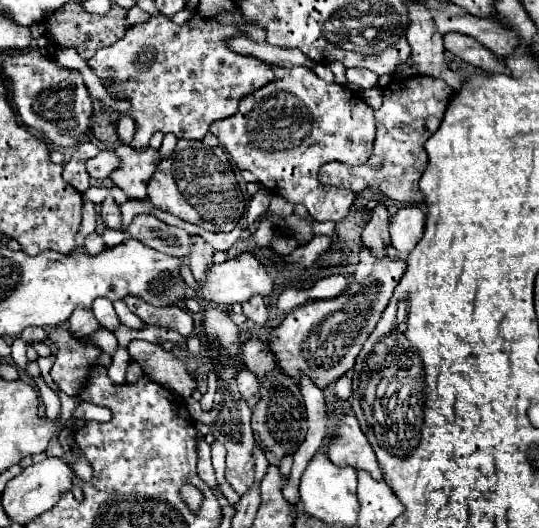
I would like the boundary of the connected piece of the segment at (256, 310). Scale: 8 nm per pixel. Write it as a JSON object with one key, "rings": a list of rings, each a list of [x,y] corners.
{"rings":[[[253,296],[251,300],[243,302],[243,314],[253,320],[255,324],[265,324],[268,320],[267,307],[265,305],[263,296]]]}

